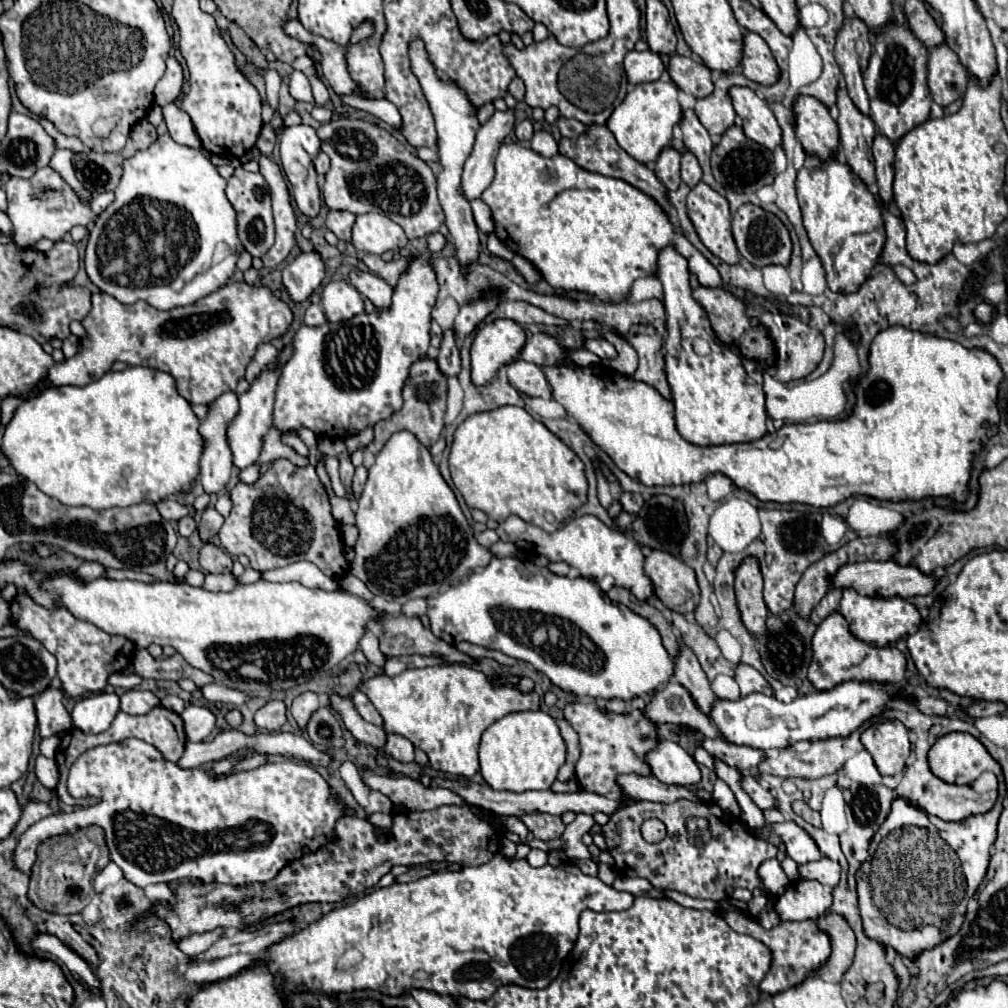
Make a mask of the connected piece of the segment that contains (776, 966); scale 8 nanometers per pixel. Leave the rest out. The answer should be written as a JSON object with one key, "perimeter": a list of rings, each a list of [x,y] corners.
{"perimeter":[[[719,910],[719,914],[725,918],[725,922],[739,934],[747,934],[759,942],[763,942],[769,950],[771,950],[771,968],[767,972],[767,976],[761,982],[761,992],[763,994],[777,994],[783,992],[787,988],[793,988],[797,984],[803,982],[803,978],[819,968],[831,952],[829,946],[829,936],[817,930],[817,924],[813,920],[805,920],[805,922],[781,922],[779,926],[765,930],[761,928],[749,914],[743,912],[723,912]]]}

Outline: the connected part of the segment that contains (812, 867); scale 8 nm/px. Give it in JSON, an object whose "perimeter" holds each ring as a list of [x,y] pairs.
{"perimeter":[[[821,858],[821,860],[815,860],[815,862],[803,864],[803,866],[799,864],[801,880],[817,880],[823,886],[831,886],[831,888],[837,886],[839,874],[841,874],[839,864],[829,860],[829,858]]]}

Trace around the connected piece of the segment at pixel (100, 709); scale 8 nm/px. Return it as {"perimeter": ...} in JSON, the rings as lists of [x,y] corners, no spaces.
{"perimeter":[[[93,694],[87,698],[81,698],[73,712],[73,728],[85,732],[85,734],[99,734],[109,728],[113,718],[119,712],[119,696],[117,694]]]}

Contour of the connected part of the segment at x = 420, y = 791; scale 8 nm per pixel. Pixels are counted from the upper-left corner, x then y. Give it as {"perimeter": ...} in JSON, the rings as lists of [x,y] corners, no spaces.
{"perimeter":[[[363,772],[361,776],[367,786],[389,796],[395,806],[405,806],[409,810],[433,810],[443,804],[459,804],[459,806],[465,804],[457,794],[439,786],[425,788],[419,780],[383,778],[383,776],[375,776],[373,772]]]}

